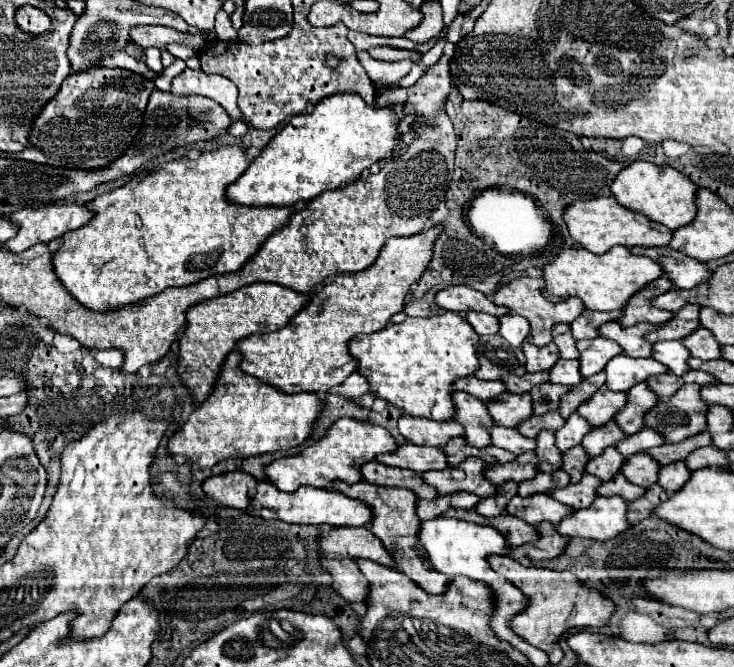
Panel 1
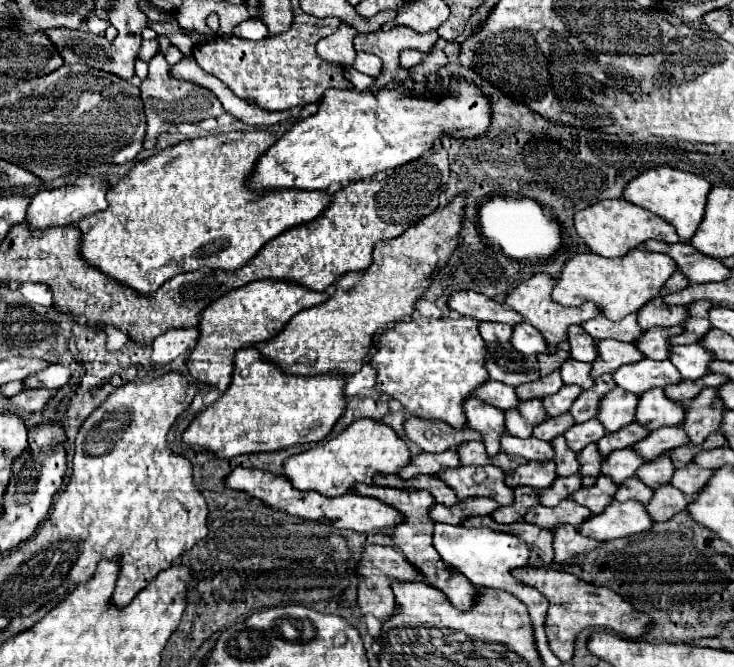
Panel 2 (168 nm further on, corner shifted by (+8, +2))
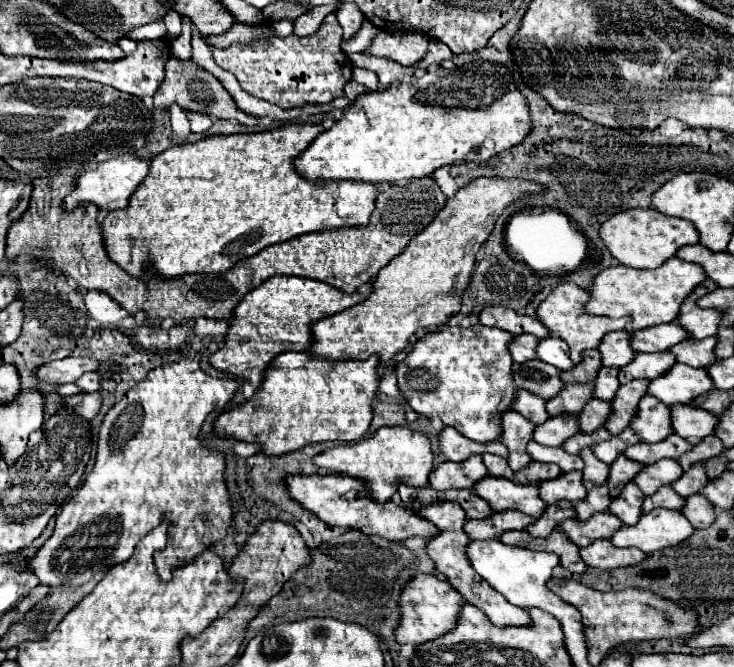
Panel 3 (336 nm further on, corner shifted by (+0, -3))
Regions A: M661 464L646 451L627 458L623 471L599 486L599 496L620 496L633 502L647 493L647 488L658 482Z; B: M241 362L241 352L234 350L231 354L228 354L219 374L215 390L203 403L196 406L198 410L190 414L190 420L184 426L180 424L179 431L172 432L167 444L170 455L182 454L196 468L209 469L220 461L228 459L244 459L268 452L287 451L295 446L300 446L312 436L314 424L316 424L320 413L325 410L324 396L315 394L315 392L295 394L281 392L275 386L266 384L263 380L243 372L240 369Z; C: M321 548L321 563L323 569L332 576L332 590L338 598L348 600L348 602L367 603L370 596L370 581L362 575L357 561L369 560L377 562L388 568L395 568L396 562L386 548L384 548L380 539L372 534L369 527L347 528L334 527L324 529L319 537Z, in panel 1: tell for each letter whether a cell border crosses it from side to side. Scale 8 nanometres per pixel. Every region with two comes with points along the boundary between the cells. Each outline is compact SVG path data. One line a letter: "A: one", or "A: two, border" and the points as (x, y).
A: two, border (620, 473), (629, 481), (646, 489)
B: one
C: one

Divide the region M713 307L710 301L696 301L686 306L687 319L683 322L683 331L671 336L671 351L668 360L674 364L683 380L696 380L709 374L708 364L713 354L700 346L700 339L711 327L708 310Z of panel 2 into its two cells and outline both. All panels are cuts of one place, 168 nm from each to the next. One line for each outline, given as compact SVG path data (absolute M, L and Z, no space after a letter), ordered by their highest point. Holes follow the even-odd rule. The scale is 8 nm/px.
M696 301L686 306L687 319L683 322L683 331L679 335L671 336L671 345L690 345L699 343L711 327L708 321L708 310L713 307L710 301Z
M700 343L671 345L668 354L667 359L674 364L683 380L696 380L709 374L707 366L713 360L713 354Z

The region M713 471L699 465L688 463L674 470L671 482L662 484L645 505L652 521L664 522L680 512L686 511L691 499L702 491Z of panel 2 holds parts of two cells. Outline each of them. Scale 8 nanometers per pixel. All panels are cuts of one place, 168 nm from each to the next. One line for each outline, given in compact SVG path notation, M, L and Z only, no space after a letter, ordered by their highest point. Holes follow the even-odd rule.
M688 463L683 468L674 470L674 475L669 484L672 484L674 488L683 492L691 500L698 492L702 491L702 487L707 484L711 476L713 476L713 471Z
M667 483L655 490L645 508L652 517L652 521L664 522L679 515L680 512L686 511L689 501L690 499L683 492Z

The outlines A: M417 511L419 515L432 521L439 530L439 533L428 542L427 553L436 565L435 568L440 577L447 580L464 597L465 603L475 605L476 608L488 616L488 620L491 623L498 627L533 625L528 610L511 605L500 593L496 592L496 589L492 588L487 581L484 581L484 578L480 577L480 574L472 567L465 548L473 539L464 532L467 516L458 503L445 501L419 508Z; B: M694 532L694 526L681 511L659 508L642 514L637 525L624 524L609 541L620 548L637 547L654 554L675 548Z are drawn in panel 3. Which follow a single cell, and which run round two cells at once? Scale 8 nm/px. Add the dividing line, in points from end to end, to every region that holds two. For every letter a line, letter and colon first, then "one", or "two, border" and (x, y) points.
A: one
B: one

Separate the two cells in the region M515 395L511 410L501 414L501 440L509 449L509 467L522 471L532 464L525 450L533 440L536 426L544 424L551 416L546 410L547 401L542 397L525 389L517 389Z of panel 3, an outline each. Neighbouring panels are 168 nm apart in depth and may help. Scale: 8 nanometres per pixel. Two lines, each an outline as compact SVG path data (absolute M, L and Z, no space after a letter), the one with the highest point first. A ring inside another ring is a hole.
M525 389L515 391L511 410L517 411L536 425L544 424L551 418L546 410L547 401Z
M505 410L501 414L501 440L509 449L507 460L512 470L522 471L532 464L532 459L525 450L529 441L533 440L536 426L517 411Z

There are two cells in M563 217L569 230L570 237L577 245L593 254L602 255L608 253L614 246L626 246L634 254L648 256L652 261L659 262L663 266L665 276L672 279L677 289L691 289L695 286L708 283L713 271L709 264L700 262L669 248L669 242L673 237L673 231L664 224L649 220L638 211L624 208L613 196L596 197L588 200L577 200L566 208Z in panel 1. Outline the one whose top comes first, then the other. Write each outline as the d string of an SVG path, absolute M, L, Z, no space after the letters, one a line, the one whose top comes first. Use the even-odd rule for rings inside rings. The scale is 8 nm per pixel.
M613 196L577 200L566 208L563 217L573 241L579 247L597 255L608 253L616 245L629 249L635 246L669 246L673 237L670 228L649 220L638 211L624 208Z
M635 246L634 254L648 256L663 266L665 276L672 279L677 289L691 289L708 283L713 271L709 264L700 262L669 246Z

